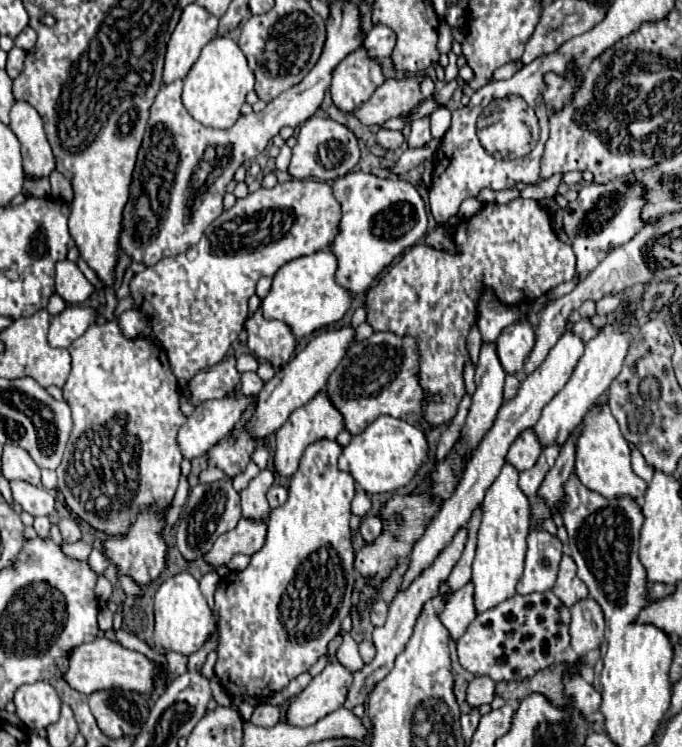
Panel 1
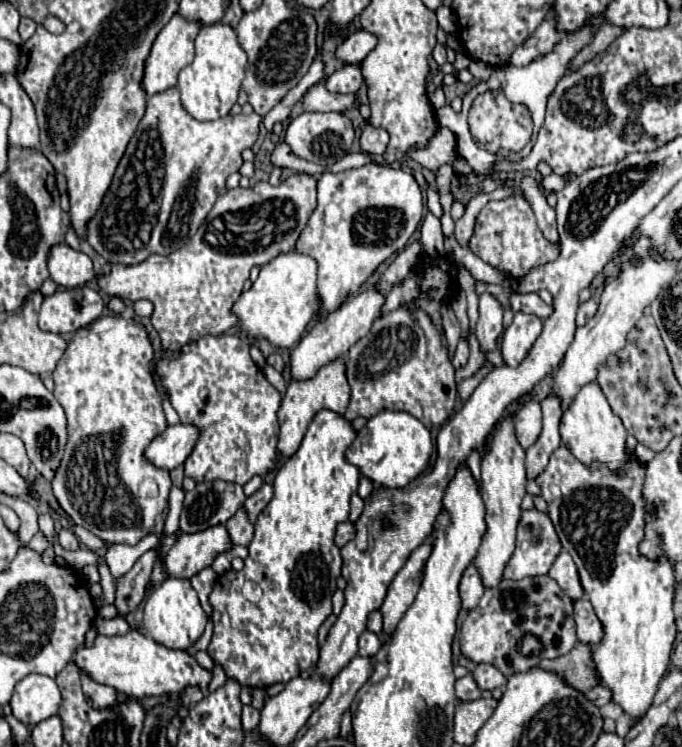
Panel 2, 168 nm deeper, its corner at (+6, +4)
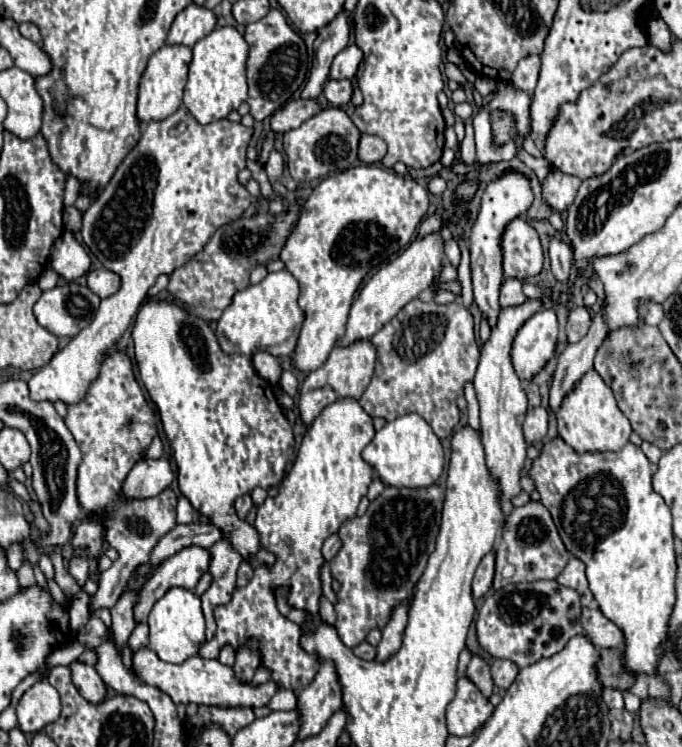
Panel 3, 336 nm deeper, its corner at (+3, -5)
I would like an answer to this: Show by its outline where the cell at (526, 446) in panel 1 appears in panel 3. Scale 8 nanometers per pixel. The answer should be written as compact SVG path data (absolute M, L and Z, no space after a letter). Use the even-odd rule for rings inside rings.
M537 406L537 408L531 408L525 416L525 422L523 422L523 436L527 440L527 444L535 444L535 442L541 442L547 434L547 422L549 422L549 412L547 408L543 406Z

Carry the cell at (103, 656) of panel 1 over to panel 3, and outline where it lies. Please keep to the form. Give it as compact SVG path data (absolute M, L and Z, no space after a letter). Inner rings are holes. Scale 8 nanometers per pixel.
M139 648L133 652L133 664L131 664L131 674L139 678L143 684L155 686L161 692L165 692L175 704L197 704L197 706L219 706L219 708L229 708L229 706L267 706L271 696L277 692L277 686L273 682L267 682L259 688L253 688L251 684L241 684L237 682L233 668L223 666L219 660L205 660L201 656L187 658L183 664L169 664L161 662L159 656L151 648Z

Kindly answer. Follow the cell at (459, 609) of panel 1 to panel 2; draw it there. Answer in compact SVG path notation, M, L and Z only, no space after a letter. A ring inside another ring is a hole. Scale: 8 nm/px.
M470 565L460 581L460 597L462 597L462 607L464 609L474 609L474 605L478 605L480 597L484 593L484 583L482 577L476 569L476 565Z

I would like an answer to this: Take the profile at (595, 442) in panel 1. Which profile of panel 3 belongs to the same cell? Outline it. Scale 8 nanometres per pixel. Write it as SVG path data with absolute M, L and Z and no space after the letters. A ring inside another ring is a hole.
M589 370L575 390L565 398L557 412L559 436L579 454L583 452L619 452L631 436L631 424L617 408L613 392L605 386L595 370Z

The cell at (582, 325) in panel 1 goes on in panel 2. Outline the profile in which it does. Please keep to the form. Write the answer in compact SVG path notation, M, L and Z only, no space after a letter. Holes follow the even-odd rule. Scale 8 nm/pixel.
M512 293L510 295L510 309L522 311L522 313L534 313L542 319L546 319L552 313L552 307L546 305L538 293Z

